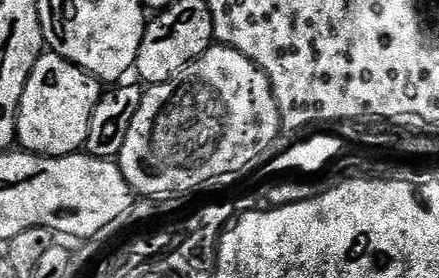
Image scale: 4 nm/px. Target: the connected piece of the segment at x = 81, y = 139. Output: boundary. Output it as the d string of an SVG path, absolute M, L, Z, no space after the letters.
M43 54L24 86L18 107L17 143L38 156L72 156L86 147L88 126L104 91L97 76L76 67L62 56Z

